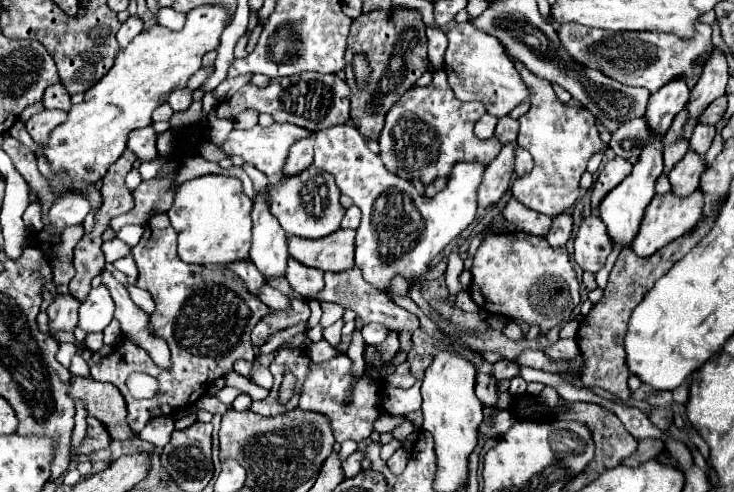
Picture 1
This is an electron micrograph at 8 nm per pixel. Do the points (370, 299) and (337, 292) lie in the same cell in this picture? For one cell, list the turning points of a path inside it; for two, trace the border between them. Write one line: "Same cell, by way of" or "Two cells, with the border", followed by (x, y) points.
Same cell, by way of (353, 300)

